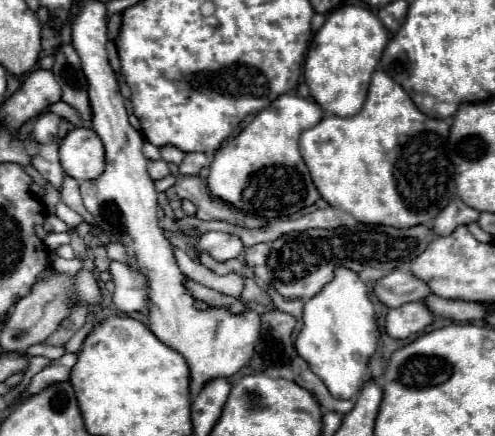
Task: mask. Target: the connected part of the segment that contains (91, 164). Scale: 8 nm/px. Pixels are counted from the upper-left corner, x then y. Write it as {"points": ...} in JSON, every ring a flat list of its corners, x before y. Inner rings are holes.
{"points":[[75,128,61,140,59,162,67,176,75,180,95,180,105,168,103,142,93,128]]}

